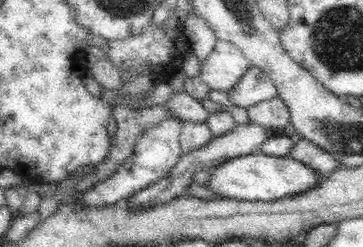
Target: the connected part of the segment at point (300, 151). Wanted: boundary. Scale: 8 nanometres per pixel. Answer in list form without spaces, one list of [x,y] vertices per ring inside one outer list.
[[[295,137],[289,157],[313,168],[319,175],[331,175],[339,168],[338,163],[325,150],[303,137]]]

